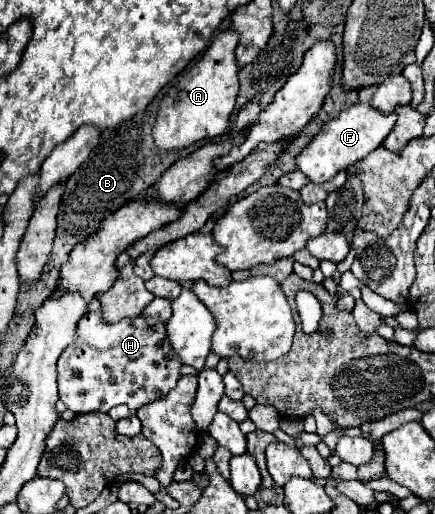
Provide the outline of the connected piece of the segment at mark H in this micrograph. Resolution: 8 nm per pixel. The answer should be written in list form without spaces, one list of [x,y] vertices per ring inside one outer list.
[[[102,310],[88,312],[78,322],[78,340],[72,342],[58,358],[58,392],[60,400],[68,406],[68,410],[76,414],[86,412],[108,412],[118,404],[126,404],[130,410],[138,410],[154,400],[160,400],[170,392],[178,378],[182,360],[178,360],[174,348],[170,348],[170,340],[166,340],[166,322],[150,326],[142,314],[134,318],[120,320],[110,324],[104,320]]]

